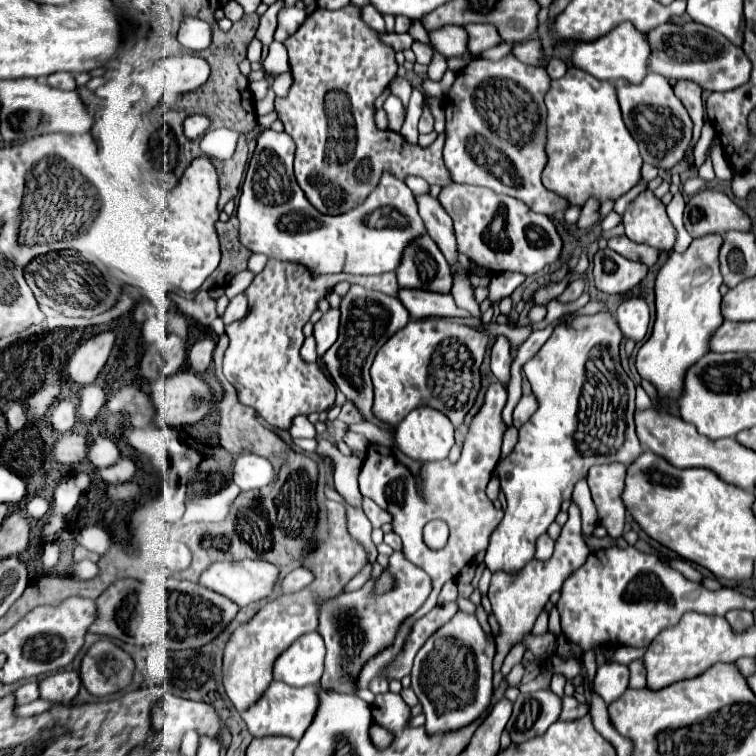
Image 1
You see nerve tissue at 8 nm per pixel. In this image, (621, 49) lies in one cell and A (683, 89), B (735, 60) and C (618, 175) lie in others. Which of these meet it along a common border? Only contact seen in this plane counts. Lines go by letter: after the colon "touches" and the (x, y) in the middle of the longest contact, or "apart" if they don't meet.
A: apart
B: touches (650, 52)
C: touches (591, 74)

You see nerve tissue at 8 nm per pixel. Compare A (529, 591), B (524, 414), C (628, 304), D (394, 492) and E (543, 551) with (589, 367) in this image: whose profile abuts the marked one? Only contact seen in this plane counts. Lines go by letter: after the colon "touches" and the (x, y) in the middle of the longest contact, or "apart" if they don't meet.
A: touches (512, 574)
B: touches (534, 412)
C: touches (618, 325)
D: touches (493, 530)
E: touches (536, 544)

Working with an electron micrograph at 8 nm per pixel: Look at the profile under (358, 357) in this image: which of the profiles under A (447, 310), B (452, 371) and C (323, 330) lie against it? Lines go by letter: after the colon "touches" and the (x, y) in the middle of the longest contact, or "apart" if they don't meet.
A: touches (405, 307)
B: touches (372, 382)
C: touches (338, 334)

